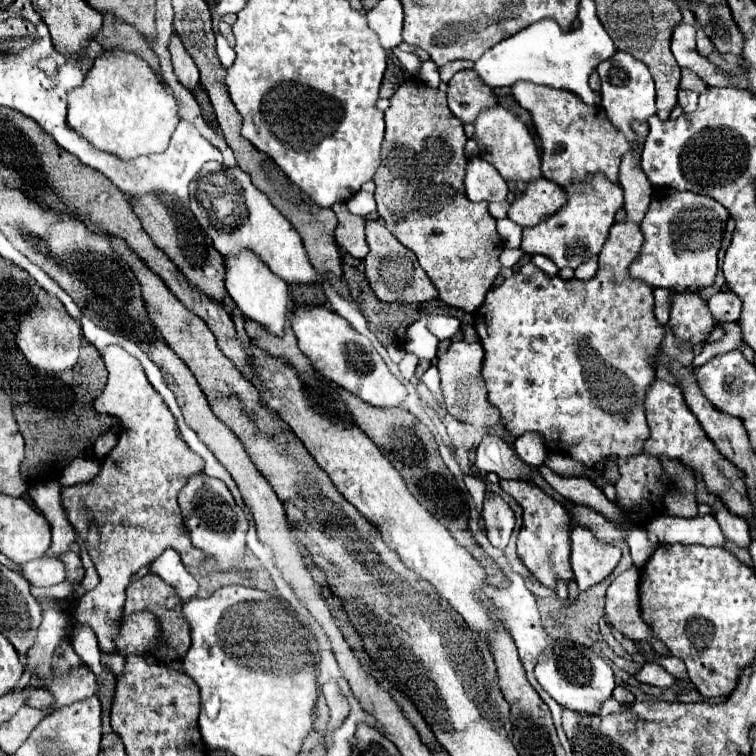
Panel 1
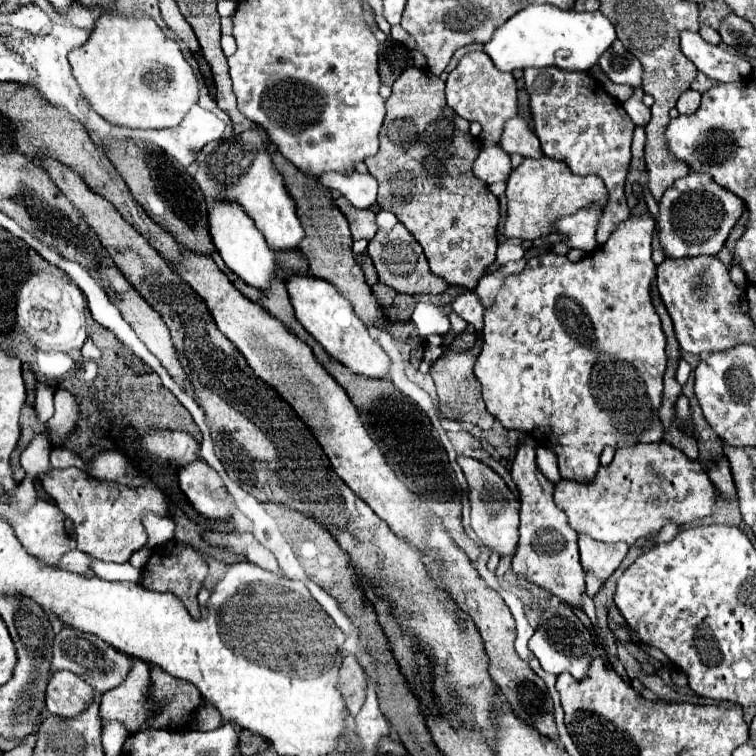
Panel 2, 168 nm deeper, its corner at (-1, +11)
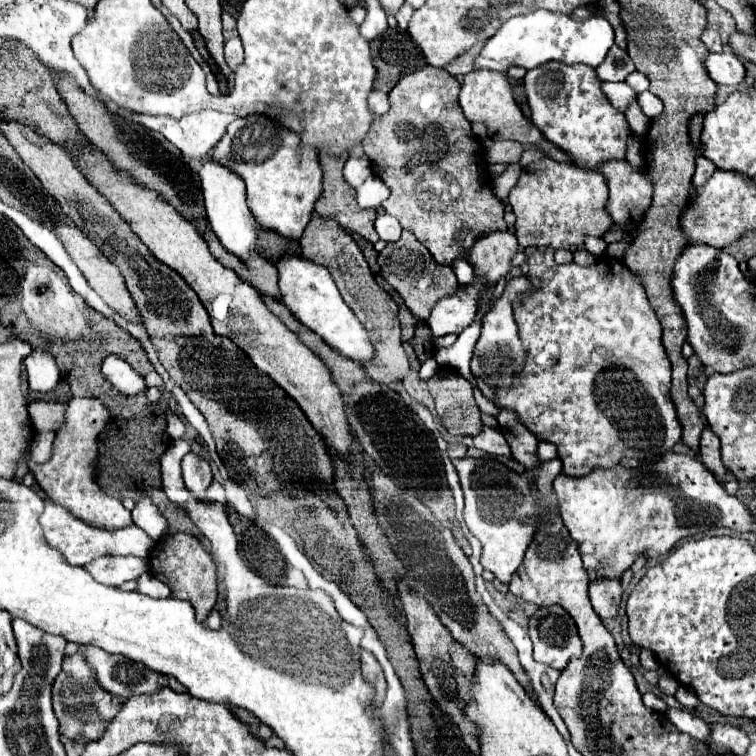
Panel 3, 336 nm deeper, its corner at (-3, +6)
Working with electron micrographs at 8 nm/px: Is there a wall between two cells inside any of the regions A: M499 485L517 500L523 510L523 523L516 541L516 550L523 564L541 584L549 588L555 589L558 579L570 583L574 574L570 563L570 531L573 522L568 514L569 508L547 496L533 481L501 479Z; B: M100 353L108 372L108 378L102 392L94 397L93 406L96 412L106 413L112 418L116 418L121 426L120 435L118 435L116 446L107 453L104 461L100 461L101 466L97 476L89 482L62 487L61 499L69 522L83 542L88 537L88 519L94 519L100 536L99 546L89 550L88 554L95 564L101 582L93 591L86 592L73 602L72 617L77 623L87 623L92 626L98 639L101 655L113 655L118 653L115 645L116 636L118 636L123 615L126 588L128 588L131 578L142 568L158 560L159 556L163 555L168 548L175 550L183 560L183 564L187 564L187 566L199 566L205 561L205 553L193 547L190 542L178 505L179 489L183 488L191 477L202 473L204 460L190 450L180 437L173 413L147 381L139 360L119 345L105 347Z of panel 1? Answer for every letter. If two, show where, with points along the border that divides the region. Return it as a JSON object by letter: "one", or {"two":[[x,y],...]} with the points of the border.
{"A":"one","B":"one"}

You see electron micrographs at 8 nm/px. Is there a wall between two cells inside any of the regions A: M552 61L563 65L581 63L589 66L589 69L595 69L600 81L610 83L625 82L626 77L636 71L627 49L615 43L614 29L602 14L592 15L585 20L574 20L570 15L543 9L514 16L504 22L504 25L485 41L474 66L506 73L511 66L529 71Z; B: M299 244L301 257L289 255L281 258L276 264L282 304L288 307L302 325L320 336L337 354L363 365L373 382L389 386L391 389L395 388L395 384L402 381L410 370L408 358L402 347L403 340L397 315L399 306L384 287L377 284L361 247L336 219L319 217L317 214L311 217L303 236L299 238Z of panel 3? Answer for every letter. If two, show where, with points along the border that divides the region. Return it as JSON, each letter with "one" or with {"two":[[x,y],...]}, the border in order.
{"A":{"two":[[615,43],[606,56],[595,69]]},"B":{"two":[[301,257],[322,265],[329,272],[341,298],[367,330],[375,353],[363,365]]}}

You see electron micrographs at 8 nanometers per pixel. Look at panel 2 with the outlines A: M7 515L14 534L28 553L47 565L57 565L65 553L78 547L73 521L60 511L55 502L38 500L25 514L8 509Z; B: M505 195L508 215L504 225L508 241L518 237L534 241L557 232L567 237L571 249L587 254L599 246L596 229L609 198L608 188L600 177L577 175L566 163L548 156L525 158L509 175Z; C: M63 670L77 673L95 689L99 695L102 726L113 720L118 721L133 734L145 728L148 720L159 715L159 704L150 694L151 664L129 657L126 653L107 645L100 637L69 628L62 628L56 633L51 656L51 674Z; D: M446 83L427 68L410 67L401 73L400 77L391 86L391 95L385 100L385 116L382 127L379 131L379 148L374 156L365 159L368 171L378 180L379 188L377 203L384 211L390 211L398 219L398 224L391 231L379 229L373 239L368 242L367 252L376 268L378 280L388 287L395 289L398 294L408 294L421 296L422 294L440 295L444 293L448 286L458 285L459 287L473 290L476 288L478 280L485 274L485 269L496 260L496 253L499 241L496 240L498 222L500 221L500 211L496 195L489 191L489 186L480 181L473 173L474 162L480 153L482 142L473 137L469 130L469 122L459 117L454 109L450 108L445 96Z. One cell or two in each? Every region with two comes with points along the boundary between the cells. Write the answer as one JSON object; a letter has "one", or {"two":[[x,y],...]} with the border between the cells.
{"A":"one","B":{"two":[[601,211],[590,206],[562,216],[554,224],[557,231]]},"C":{"two":[[131,657],[130,669],[123,681],[114,688],[110,688],[99,695]]},"D":{"two":[[398,222],[401,222],[419,242],[429,268],[449,285]]}}

